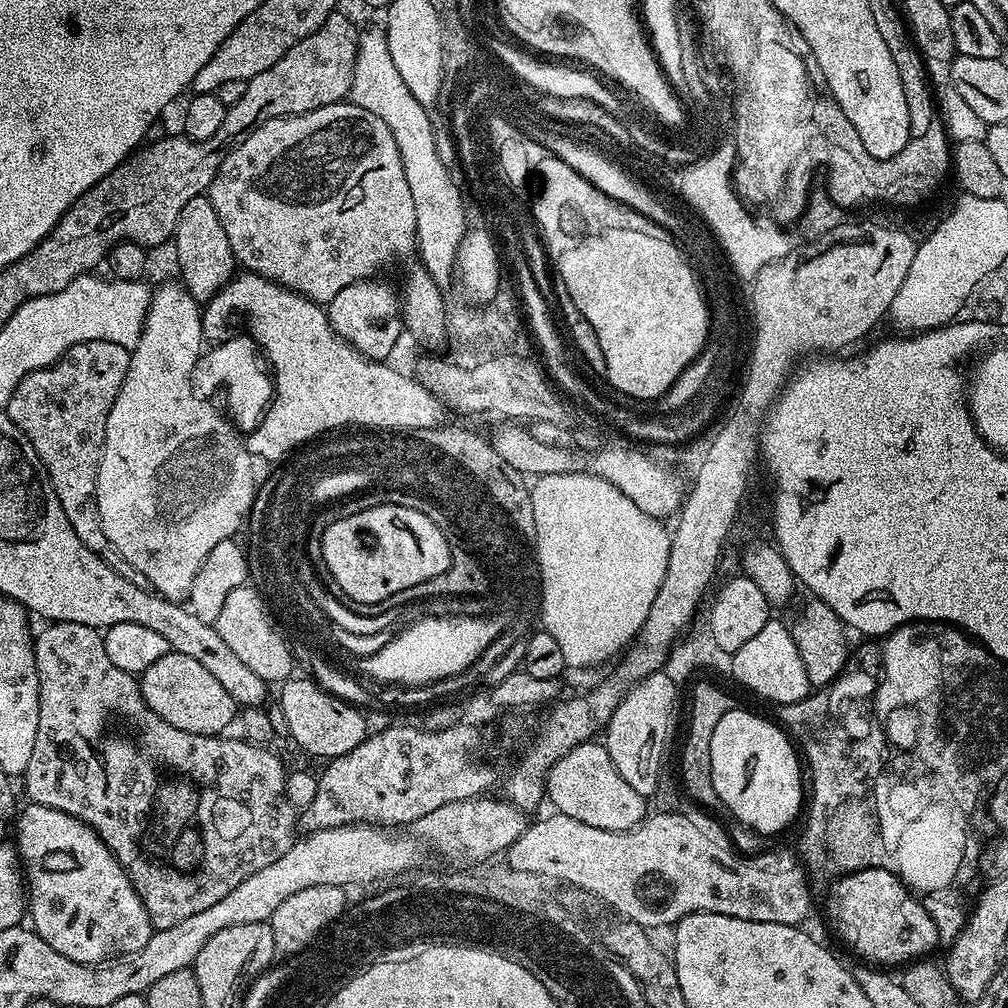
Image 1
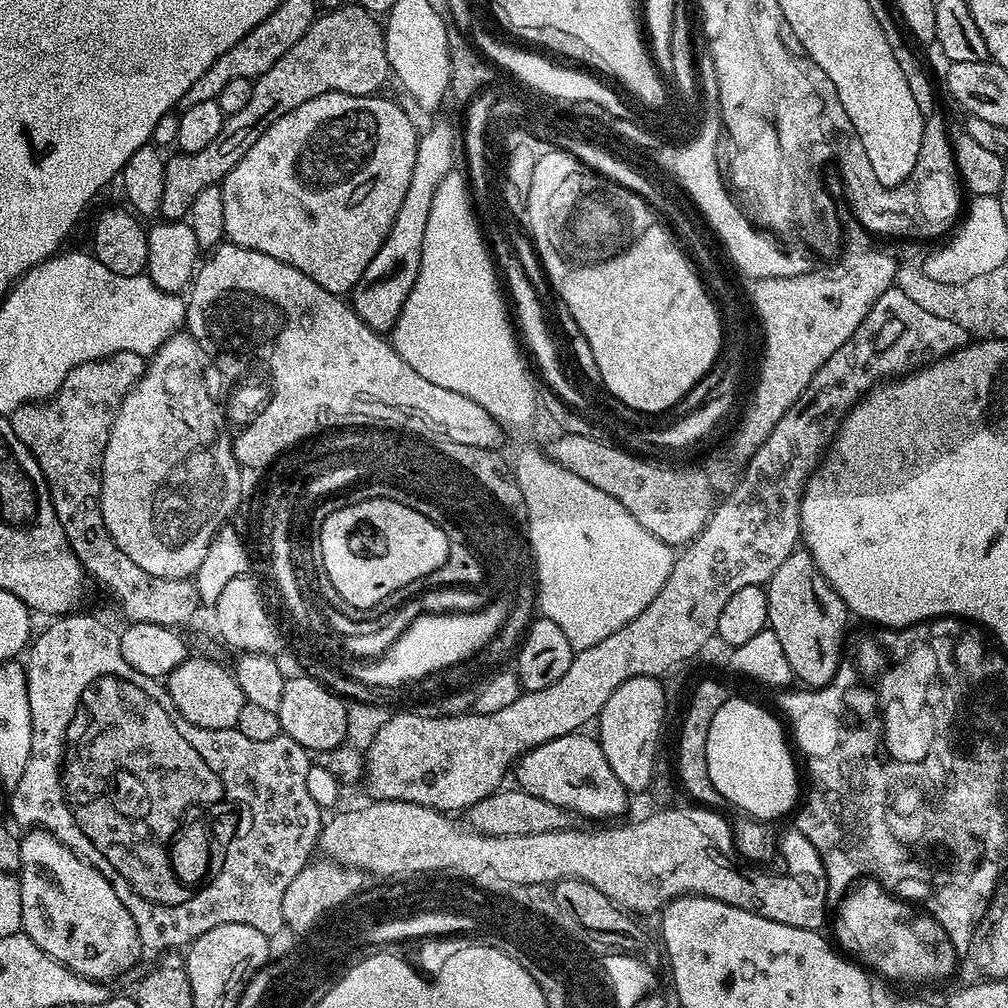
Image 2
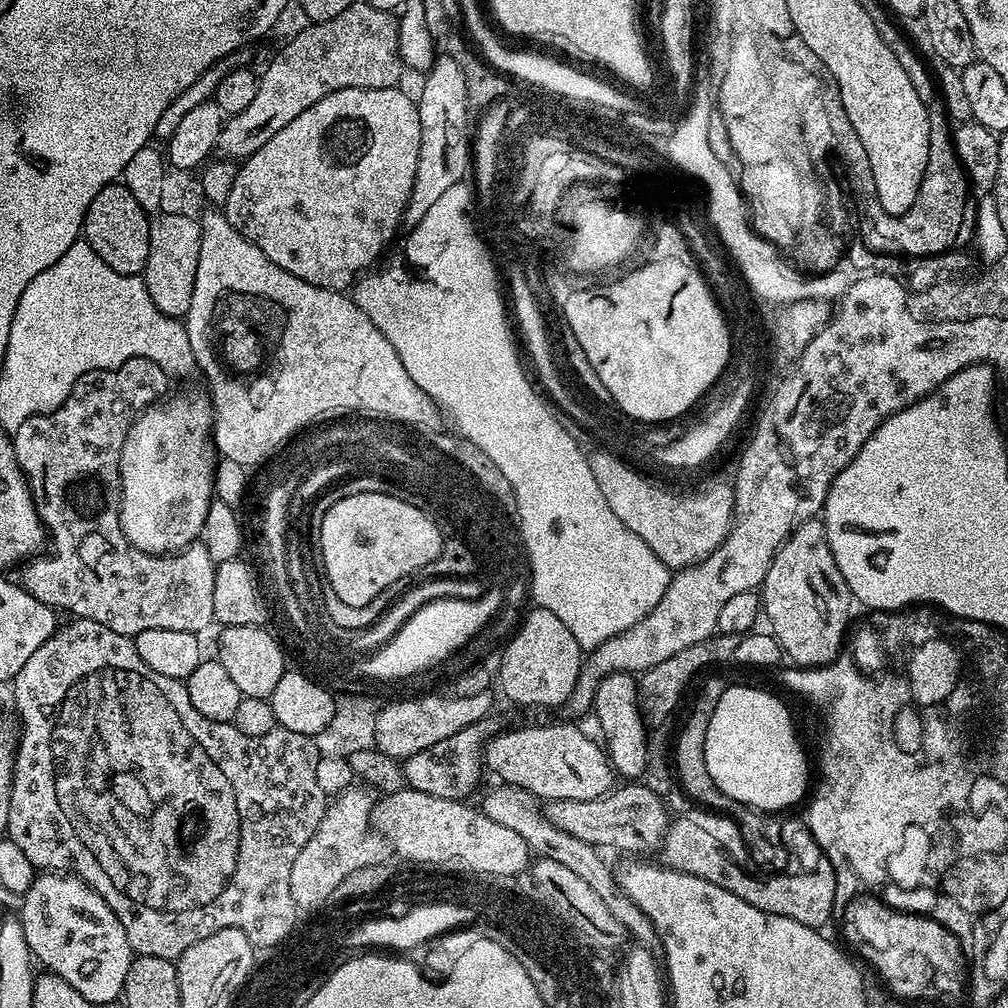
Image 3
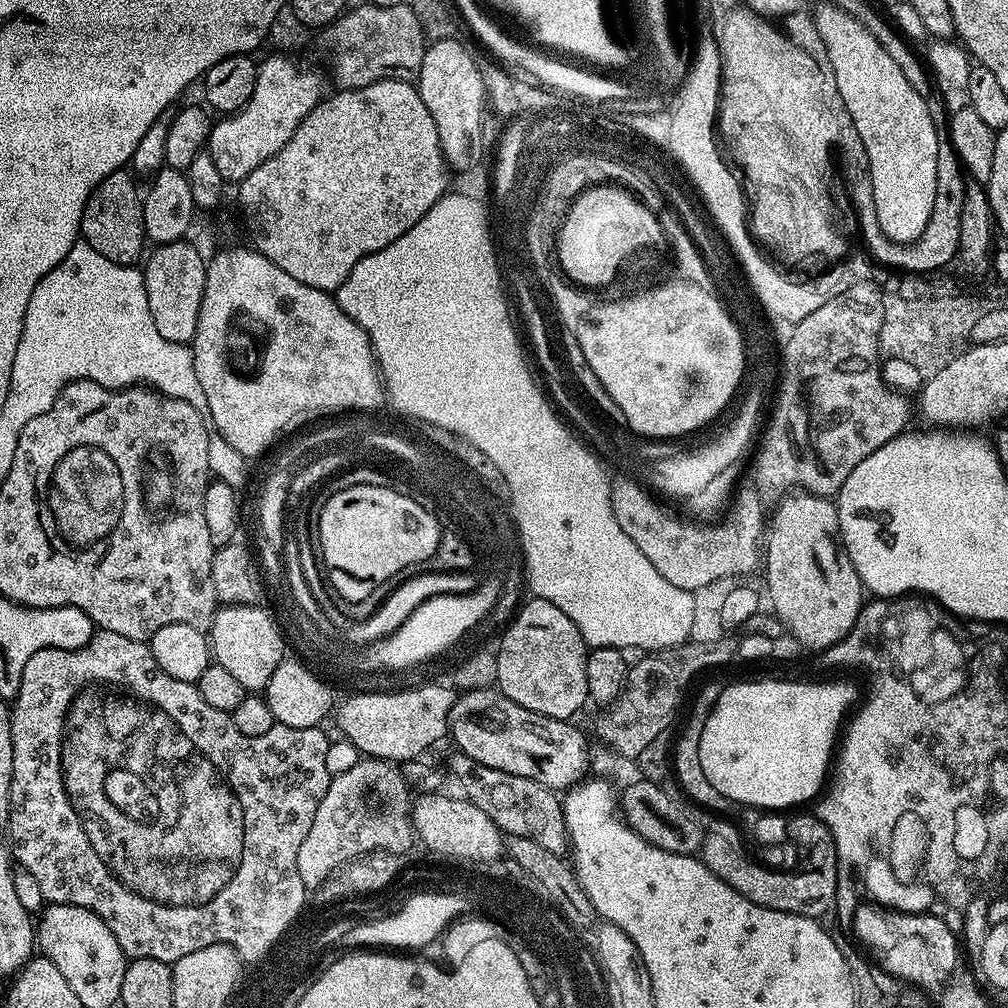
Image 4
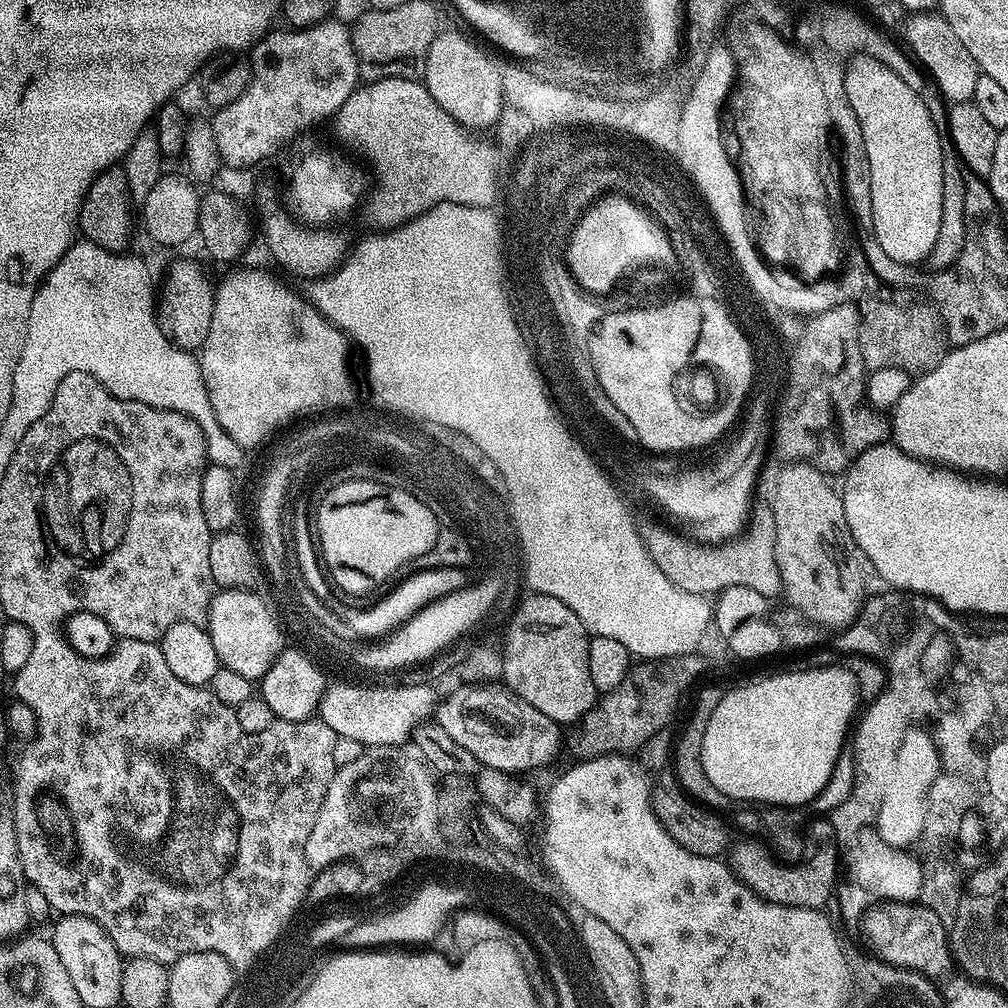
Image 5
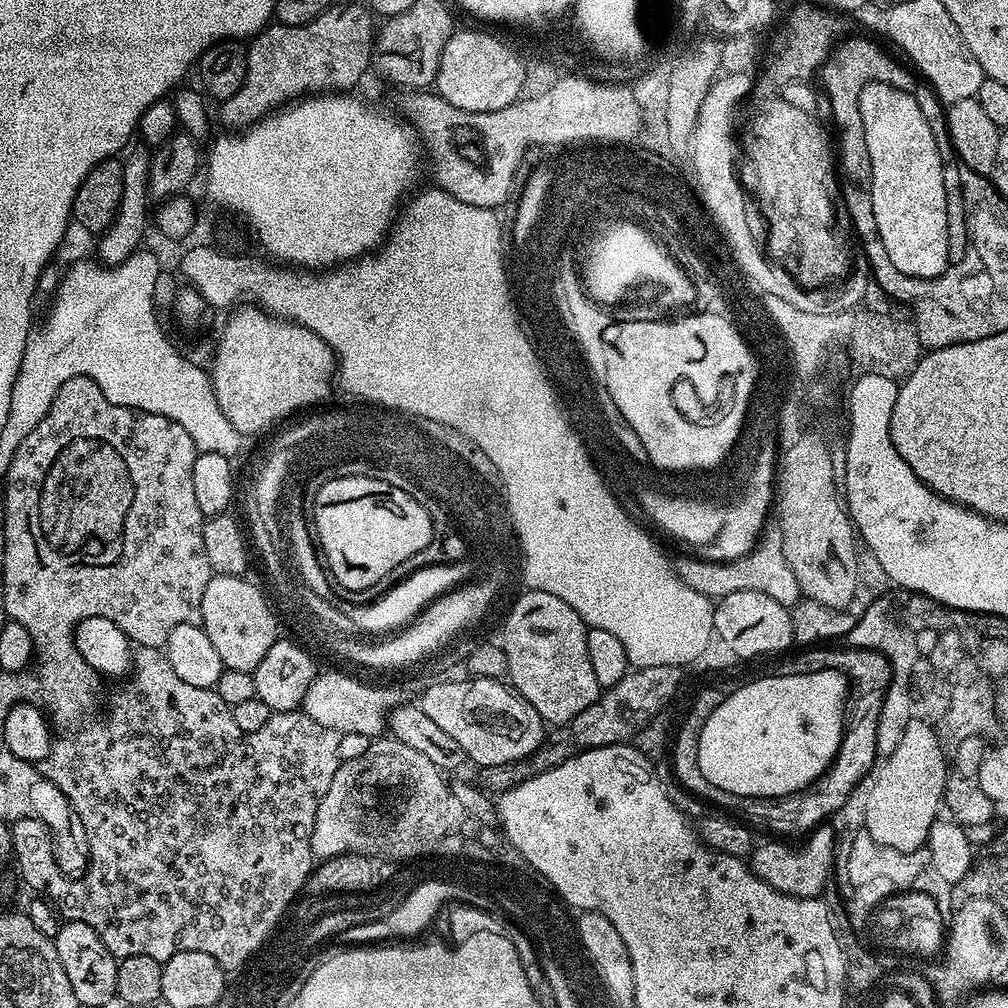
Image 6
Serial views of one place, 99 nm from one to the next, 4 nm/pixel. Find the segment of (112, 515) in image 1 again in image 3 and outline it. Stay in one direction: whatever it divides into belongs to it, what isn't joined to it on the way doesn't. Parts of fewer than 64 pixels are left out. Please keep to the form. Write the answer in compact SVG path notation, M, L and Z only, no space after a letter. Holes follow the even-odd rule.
M188 392L185 396L171 396L169 395L167 398L161 399L159 402L143 409L137 415L136 419L132 421L131 426L129 426L128 433L124 435L124 441L120 450L120 529L133 546L151 556L167 556L173 552L181 552L183 548L188 548L203 537L204 523L214 499L214 489L216 486L218 453L213 436L214 413L211 399L204 394L199 396L196 392Z

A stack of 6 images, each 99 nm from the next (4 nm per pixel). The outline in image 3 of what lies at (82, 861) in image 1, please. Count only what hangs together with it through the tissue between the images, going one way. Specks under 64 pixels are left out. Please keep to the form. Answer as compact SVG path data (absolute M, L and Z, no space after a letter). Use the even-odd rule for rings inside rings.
M41 871L23 896L18 912L33 957L60 976L93 1006L121 999L126 970L134 953L122 922L85 880L62 872Z

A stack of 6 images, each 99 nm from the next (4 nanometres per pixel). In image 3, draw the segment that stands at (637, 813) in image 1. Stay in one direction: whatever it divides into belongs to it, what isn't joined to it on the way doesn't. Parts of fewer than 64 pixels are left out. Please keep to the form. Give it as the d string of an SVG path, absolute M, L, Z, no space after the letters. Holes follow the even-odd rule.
M532 724L529 728L512 728L509 732L497 731L484 750L487 771L493 772L497 781L513 784L541 801L589 800L605 796L614 787L614 769L608 762L608 753L580 728L572 724Z

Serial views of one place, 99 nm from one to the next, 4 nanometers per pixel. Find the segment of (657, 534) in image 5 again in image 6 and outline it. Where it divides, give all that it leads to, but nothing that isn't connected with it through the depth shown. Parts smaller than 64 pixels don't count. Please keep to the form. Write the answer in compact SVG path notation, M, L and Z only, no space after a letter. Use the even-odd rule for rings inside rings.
M779 519L767 521L759 540L746 555L726 560L725 564L720 560L712 560L709 564L704 560L680 560L675 561L674 567L677 576L682 582L686 582L686 586L709 598L734 594L734 590L758 590L758 594L768 594L789 610L795 609L796 603L802 599L798 578L794 578L794 570L790 570L790 562L786 562L786 552L782 550Z

